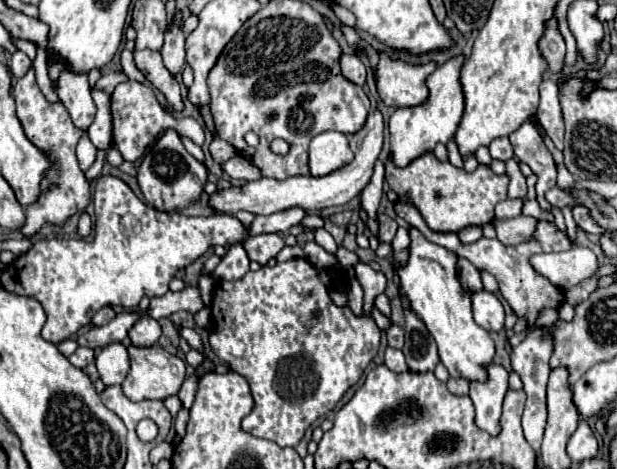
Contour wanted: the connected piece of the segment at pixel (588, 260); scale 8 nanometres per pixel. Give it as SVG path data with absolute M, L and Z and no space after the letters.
M573 245L571 249L561 253L531 255L529 263L557 289L571 289L579 281L589 279L599 267L595 253L579 245Z

